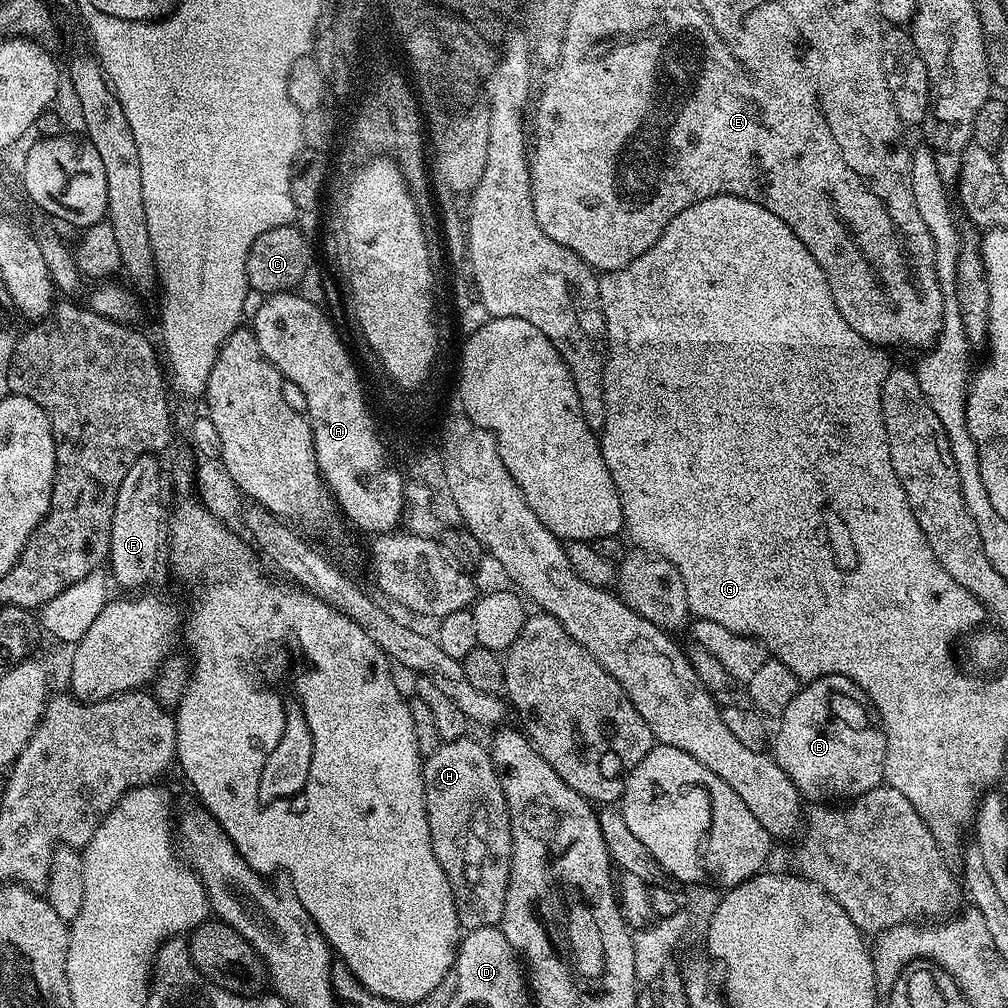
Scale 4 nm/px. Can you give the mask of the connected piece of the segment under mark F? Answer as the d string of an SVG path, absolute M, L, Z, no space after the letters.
M153 453L135 460L118 488L114 515L111 519L108 570L113 580L124 590L144 585L152 576L162 546L162 506L160 504L160 466Z

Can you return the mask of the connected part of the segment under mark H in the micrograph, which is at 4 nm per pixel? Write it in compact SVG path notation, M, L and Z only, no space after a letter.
M466 735L457 740L437 743L437 748L429 756L427 753L423 761L424 805L430 826L430 842L434 858L438 858L446 874L446 882L450 882L454 906L458 910L458 922L464 930L495 928L499 925L512 861L512 827L506 806L506 794L502 794L502 784L498 782L491 751L472 739L471 735Z

